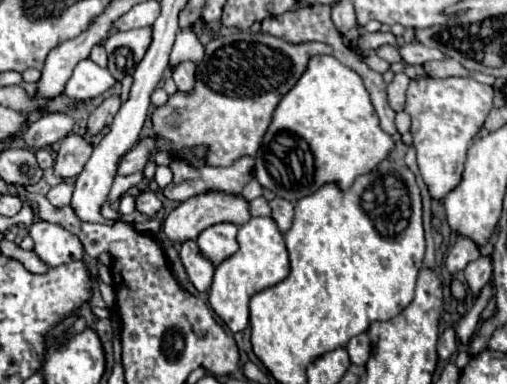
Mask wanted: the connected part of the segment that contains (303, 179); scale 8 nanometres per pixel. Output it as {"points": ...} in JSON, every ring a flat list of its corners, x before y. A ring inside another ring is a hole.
{"points":[[318,55,310,59,306,73,282,97,280,105,274,111,272,123,256,155,256,179,276,197,296,203,298,199,316,193,326,183,336,183,342,191,346,191,358,175,376,169,392,151,394,141,380,129,378,115,360,75,336,61,332,55]]}

